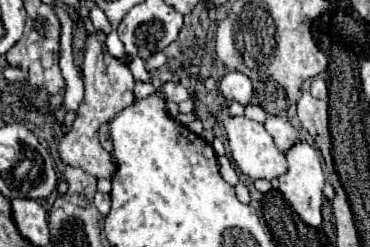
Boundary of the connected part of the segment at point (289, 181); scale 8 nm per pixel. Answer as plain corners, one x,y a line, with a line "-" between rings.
298,142
294,148
290,148
290,152
286,152
286,160
288,160
288,172
282,174
280,180
280,192
286,198
286,202
298,212
298,216
308,224
318,228
322,224
322,188
324,188
324,172
322,172
322,162
318,152
306,144
306,142

